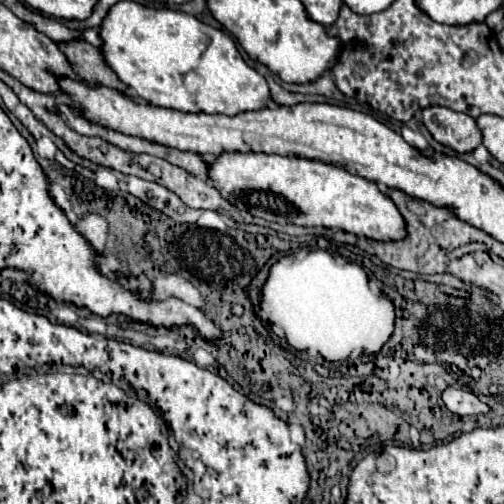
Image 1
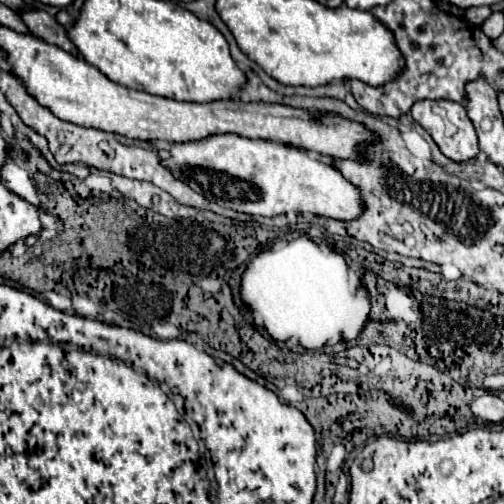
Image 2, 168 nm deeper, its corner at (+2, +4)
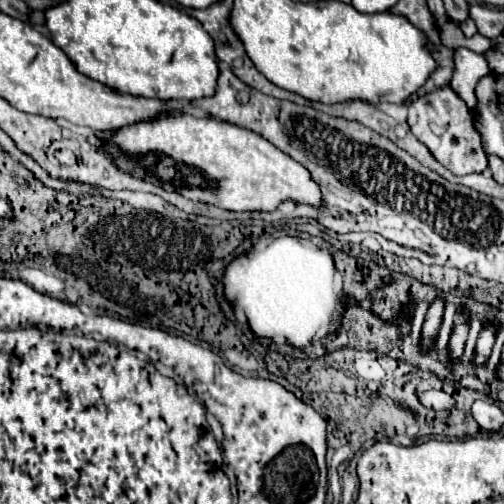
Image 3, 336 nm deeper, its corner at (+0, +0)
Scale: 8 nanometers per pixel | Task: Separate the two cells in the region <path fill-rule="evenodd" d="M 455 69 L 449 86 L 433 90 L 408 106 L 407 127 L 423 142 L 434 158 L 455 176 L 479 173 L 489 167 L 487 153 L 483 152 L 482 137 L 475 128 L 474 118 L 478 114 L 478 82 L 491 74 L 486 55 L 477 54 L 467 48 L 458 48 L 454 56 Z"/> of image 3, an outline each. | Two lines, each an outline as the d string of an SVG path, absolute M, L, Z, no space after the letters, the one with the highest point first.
M461 47L455 50L454 62L454 75L449 86L466 103L470 113L475 117L478 114L477 84L491 74L486 55Z
M450 86L433 90L408 106L407 127L423 142L434 158L455 176L479 173L489 167L487 153L483 152L482 137L475 128L474 116L466 103Z

